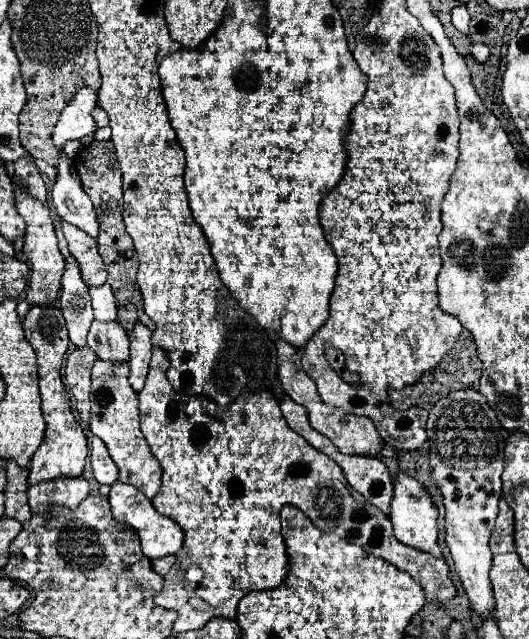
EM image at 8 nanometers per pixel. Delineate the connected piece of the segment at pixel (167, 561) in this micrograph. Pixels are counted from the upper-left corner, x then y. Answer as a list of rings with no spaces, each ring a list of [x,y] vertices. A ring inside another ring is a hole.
[[[174,555],[158,557],[158,559],[154,559],[154,561],[152,561],[152,567],[154,567],[154,571],[156,571],[156,573],[166,575],[166,573],[168,573],[168,569],[174,565],[174,561],[176,561],[176,557],[174,557]]]

